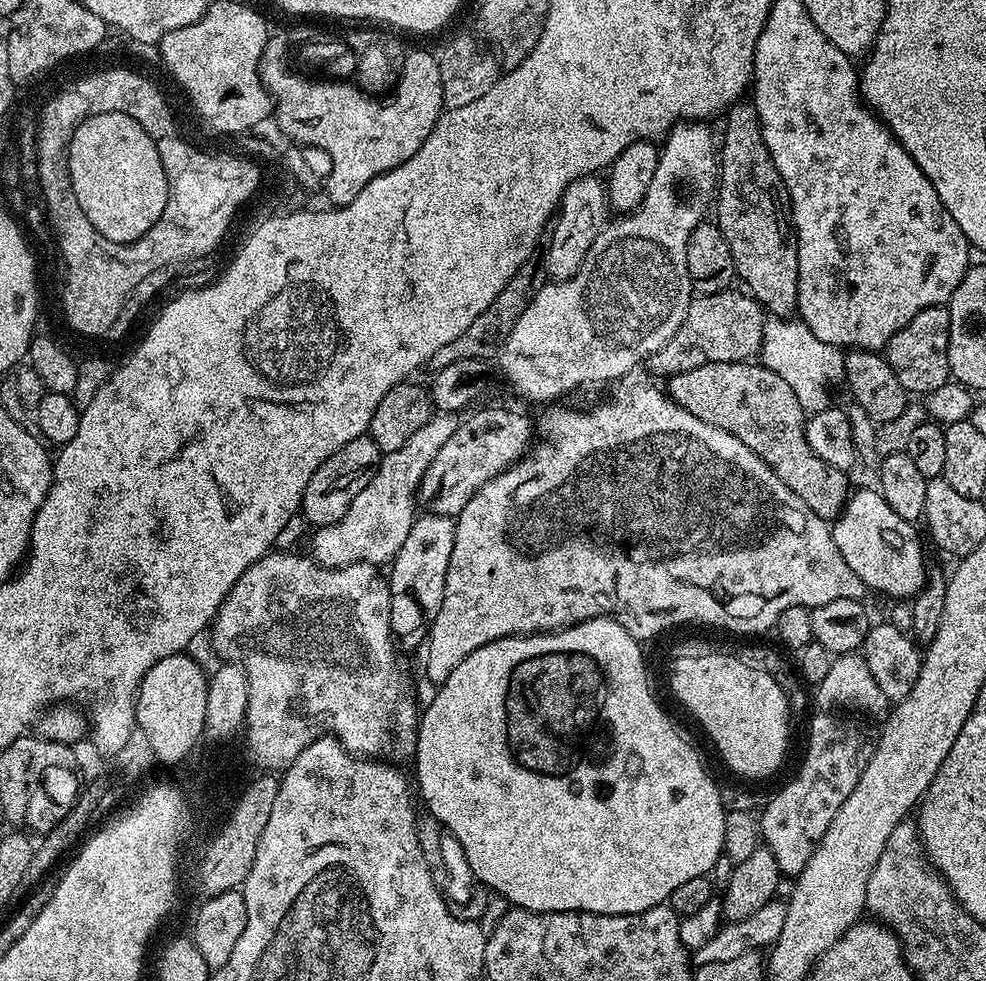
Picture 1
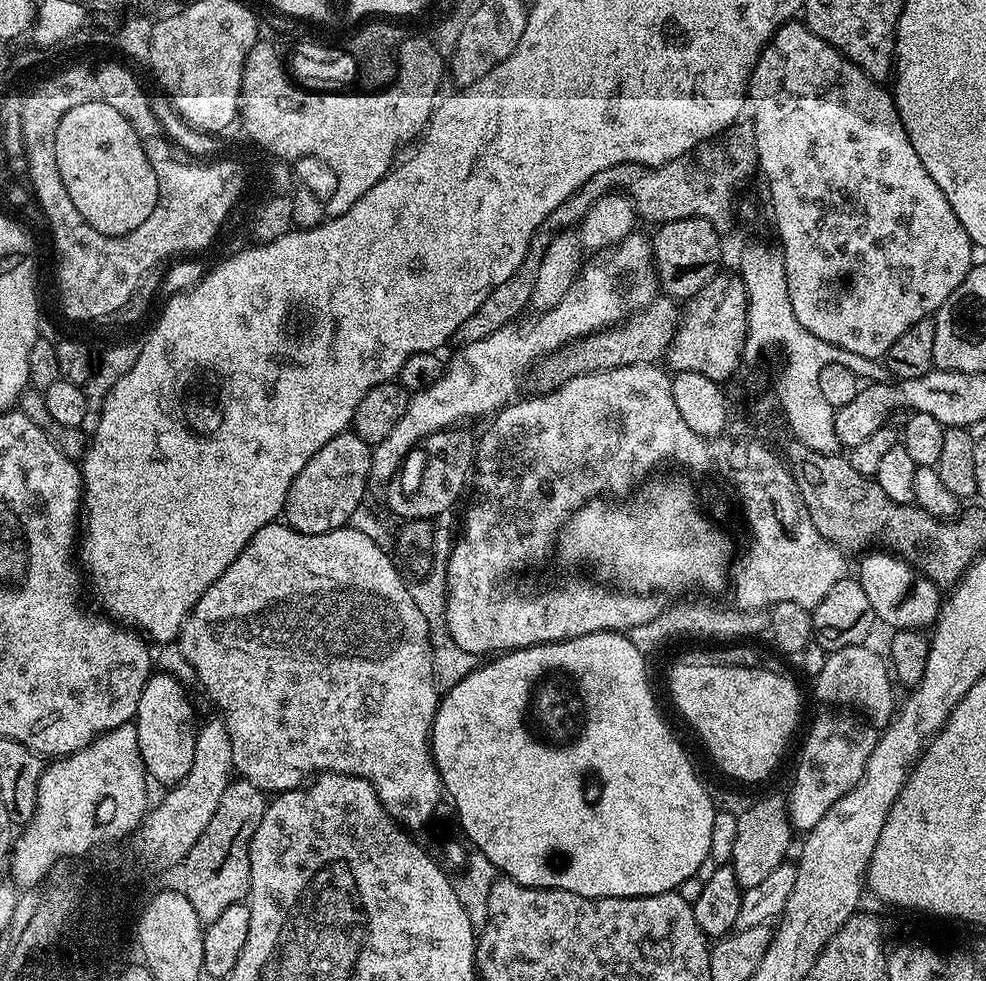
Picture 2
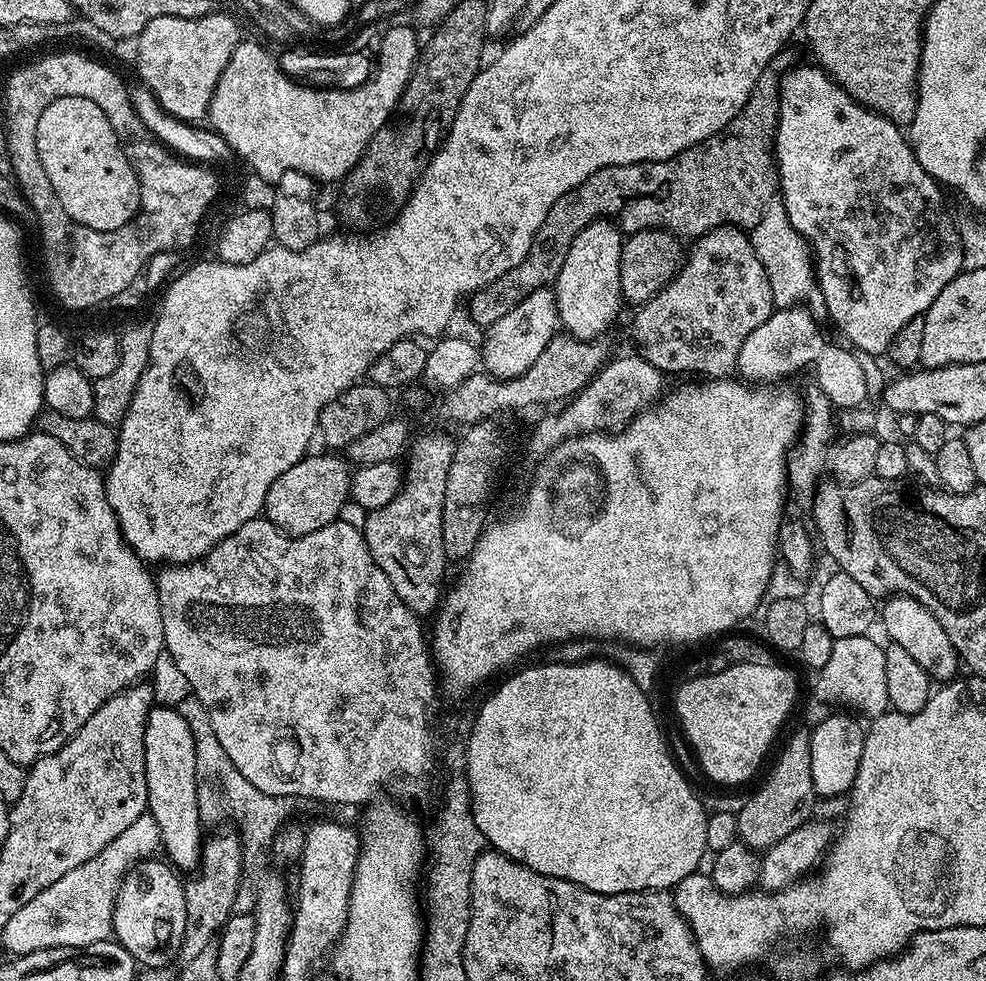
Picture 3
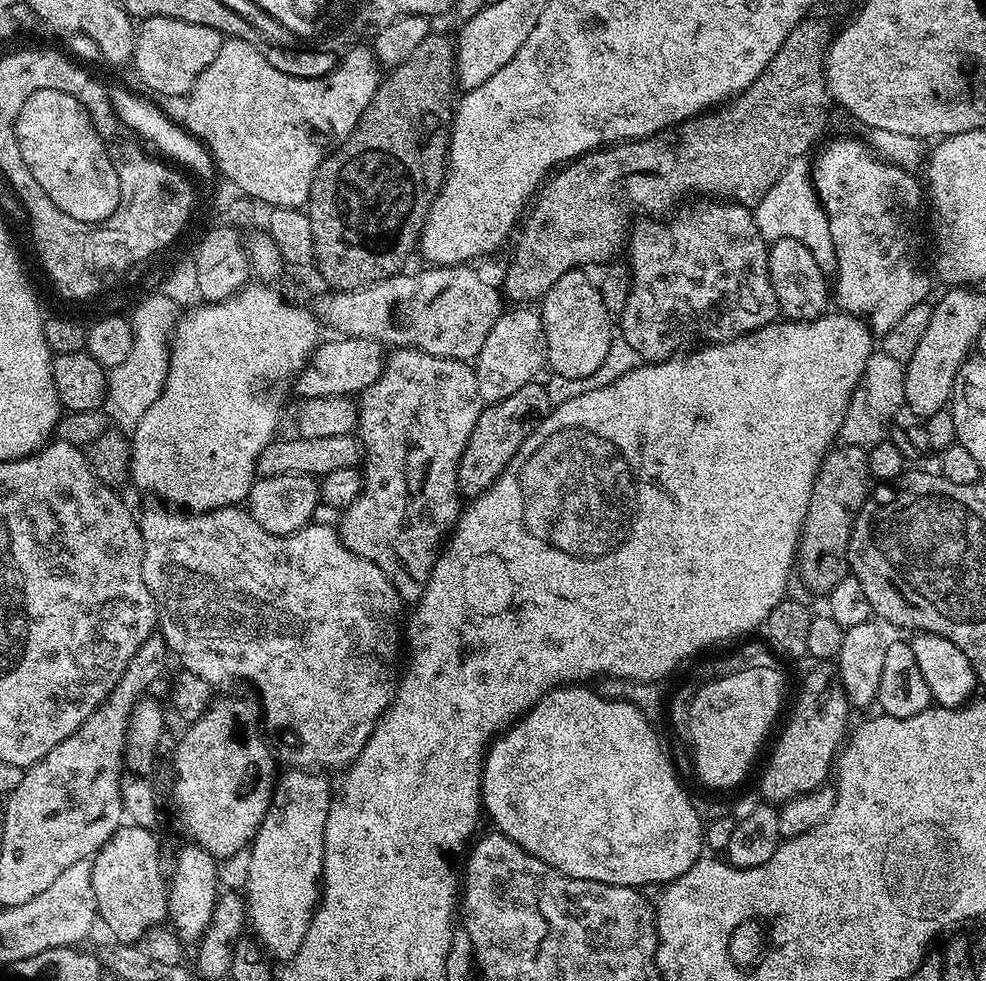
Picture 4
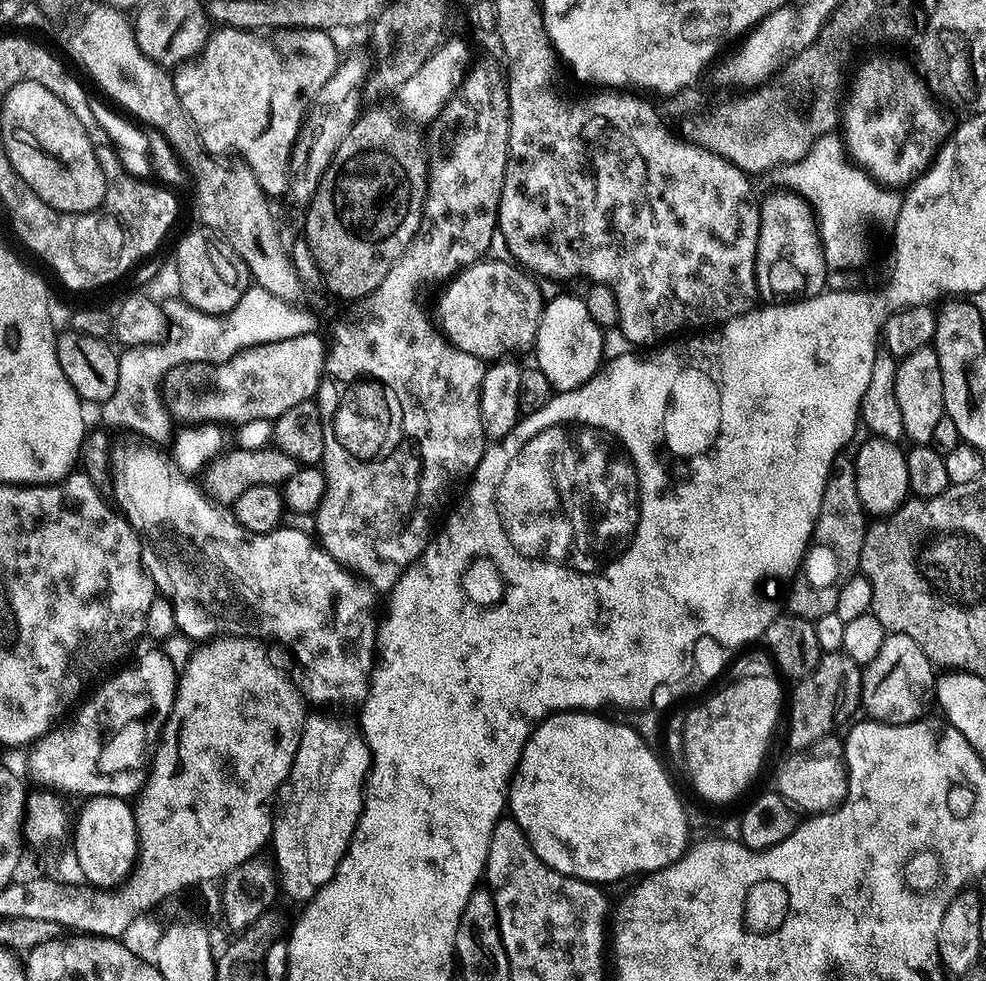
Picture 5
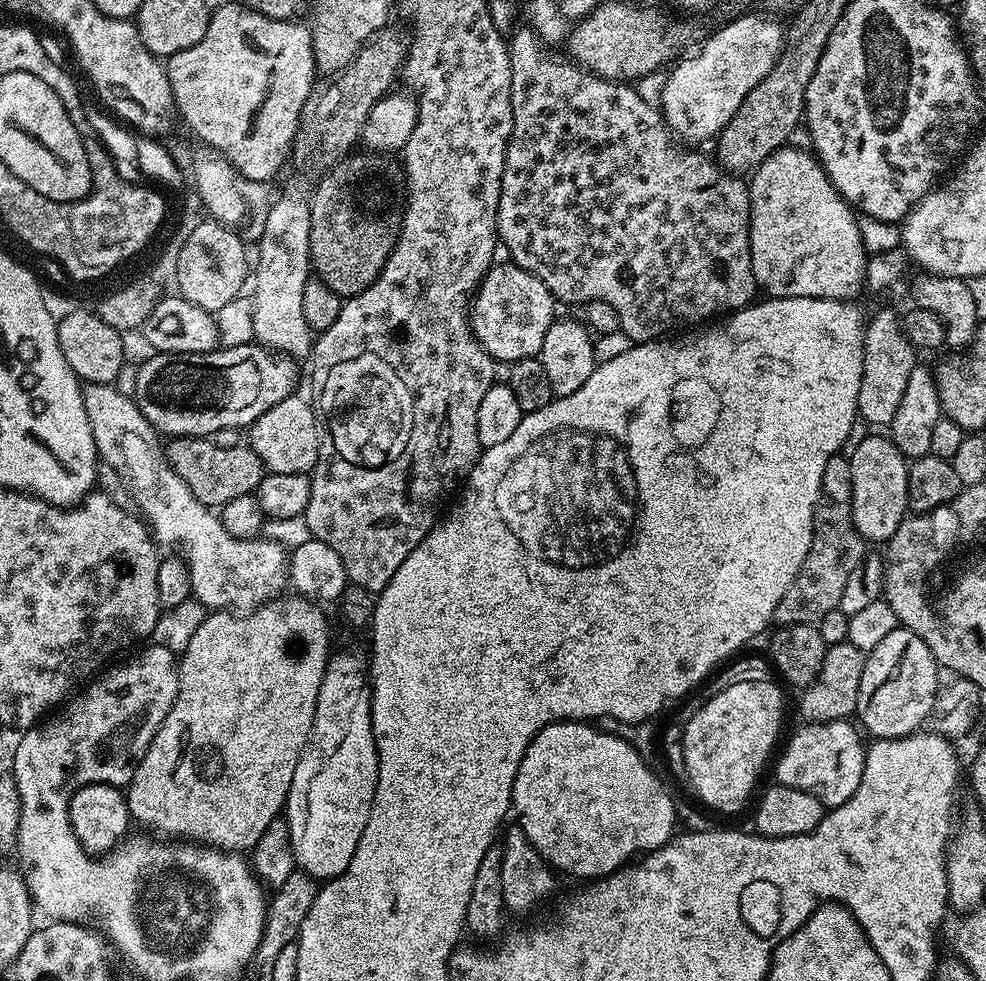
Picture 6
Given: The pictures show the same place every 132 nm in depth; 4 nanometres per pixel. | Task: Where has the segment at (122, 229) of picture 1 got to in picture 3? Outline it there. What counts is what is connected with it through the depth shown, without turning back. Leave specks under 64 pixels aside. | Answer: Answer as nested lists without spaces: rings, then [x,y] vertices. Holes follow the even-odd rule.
[[[59,96],[38,118],[38,158],[46,170],[46,178],[50,178],[50,186],[54,194],[58,194],[58,202],[62,202],[62,210],[70,214],[74,222],[82,226],[90,226],[90,230],[113,232],[126,226],[136,217],[140,210],[141,177],[134,167],[126,148],[123,148],[122,137],[114,134],[114,126],[110,126],[110,118],[102,114],[100,107],[90,98],[74,98]]]

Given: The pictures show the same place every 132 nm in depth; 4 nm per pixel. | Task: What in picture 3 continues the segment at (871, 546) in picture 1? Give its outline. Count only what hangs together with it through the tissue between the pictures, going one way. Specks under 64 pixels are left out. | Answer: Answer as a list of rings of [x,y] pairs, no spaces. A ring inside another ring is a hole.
[[[903,594],[889,596],[883,604],[878,612],[878,620],[879,623],[884,623],[884,632],[889,636],[887,639],[902,646],[902,650],[907,650],[910,658],[914,658],[914,662],[918,662],[918,666],[922,666],[922,670],[926,670],[933,681],[947,682],[959,673],[956,671],[961,671],[960,655],[954,650],[950,638],[946,638],[946,630],[942,630],[938,618],[930,614],[930,610],[926,610],[914,598]]]

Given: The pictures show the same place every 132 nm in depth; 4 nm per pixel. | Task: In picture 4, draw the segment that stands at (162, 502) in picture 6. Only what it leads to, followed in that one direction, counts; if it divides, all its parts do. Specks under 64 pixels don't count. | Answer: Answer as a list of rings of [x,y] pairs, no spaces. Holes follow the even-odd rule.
[[[156,502],[153,508],[139,513],[138,523],[142,534],[144,557],[142,558],[142,578],[148,587],[148,593],[156,599],[158,609],[158,632],[168,643],[168,651],[181,660],[182,668],[192,671],[211,686],[232,684],[239,676],[244,676],[248,684],[256,687],[259,707],[262,709],[262,724],[280,739],[278,756],[296,770],[328,770],[324,768],[347,769],[358,758],[362,746],[370,738],[376,721],[392,703],[392,697],[398,683],[398,664],[396,655],[402,652],[402,601],[396,593],[396,587],[366,558],[354,554],[340,541],[339,531],[335,527],[308,524],[289,536],[266,534],[258,522],[243,507],[216,508],[212,512],[190,512],[173,510],[163,503]]]

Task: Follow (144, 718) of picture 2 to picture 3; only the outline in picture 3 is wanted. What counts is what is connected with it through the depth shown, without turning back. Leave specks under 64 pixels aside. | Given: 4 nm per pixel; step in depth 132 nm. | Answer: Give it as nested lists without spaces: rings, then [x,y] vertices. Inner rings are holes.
[[[153,707],[146,722],[144,745],[146,746],[147,811],[160,827],[163,855],[177,869],[195,869],[200,863],[202,821],[199,818],[198,797],[195,794],[194,737],[190,727],[176,708]]]

